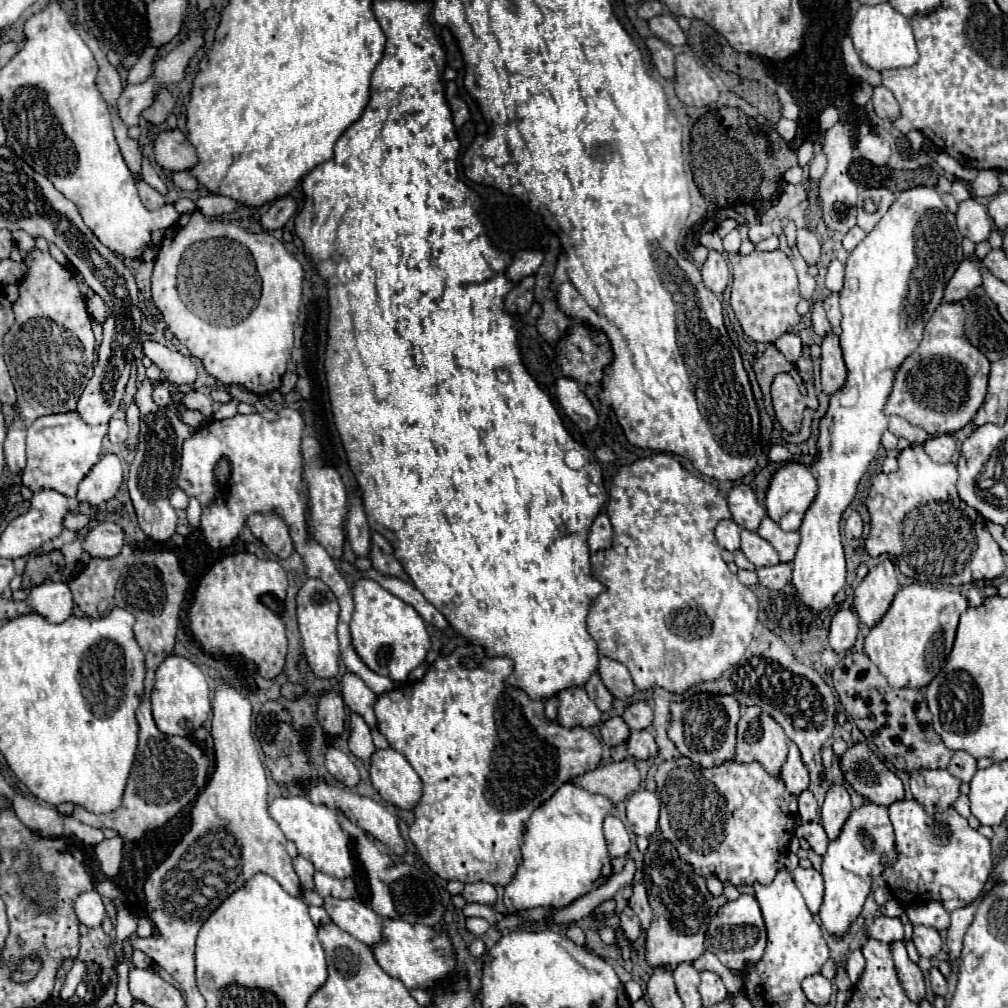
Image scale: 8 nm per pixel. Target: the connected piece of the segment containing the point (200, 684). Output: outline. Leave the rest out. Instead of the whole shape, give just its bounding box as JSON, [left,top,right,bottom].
[151,654,211,736]

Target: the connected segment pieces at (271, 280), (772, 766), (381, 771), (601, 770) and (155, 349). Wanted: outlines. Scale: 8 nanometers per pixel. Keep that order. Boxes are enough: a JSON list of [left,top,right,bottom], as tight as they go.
[[151,210,303,394],[735,706,787,778],[369,750,421,810],[573,760,641,804],[143,340,197,386]]

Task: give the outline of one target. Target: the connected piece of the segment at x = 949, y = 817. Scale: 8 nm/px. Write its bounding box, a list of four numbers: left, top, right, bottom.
[883,800,993,912]

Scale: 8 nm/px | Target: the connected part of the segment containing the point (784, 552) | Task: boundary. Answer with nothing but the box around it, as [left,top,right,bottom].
[757,518,799,562]

